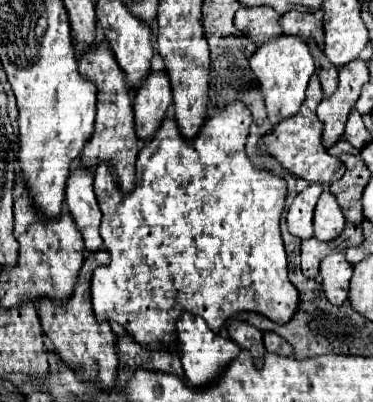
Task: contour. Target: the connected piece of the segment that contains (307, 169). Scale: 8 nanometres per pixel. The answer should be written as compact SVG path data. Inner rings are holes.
M313 75L309 81L309 87L307 87L307 97L305 97L305 103L301 105L301 111L295 117L281 121L279 125L275 125L275 129L271 133L267 133L265 137L259 139L259 155L275 157L295 177L301 177L309 183L329 185L343 177L345 165L341 161L337 161L337 157L331 157L325 151L325 147L321 145L323 123L315 115L315 109L321 103L321 99L323 99L321 83L317 81L317 75Z

